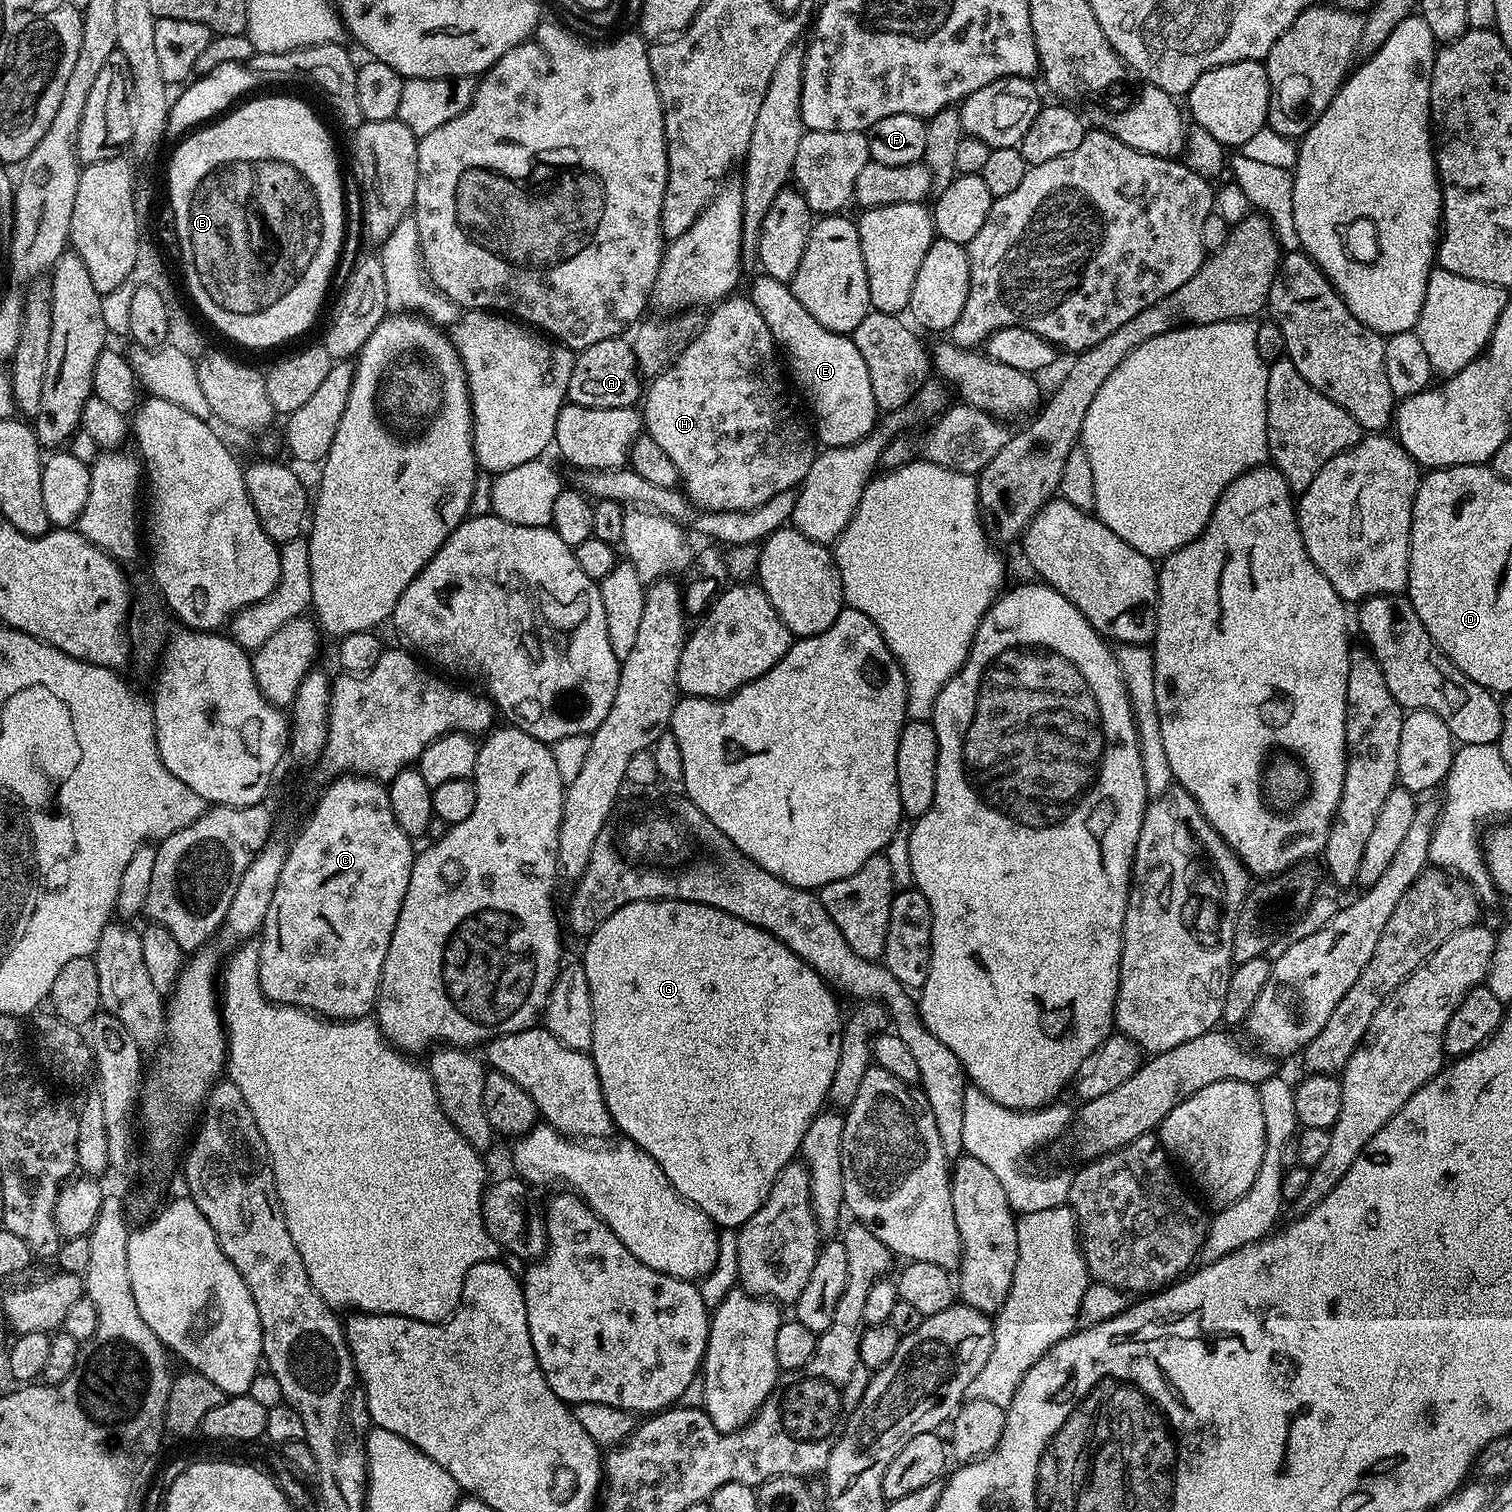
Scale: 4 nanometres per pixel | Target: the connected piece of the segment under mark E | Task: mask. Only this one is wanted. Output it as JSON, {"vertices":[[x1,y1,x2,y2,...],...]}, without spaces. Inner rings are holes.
{"vertices":[[763,274,757,275,758,278,752,284,752,293,750,293,750,299,752,305,758,310,758,314,762,314,762,318,766,318,766,326,770,330,772,339,776,341,777,345,793,360,792,364,792,376,790,372,790,380,800,387,802,395,808,399,808,408,812,411,812,416,816,419,814,422,814,435,815,439,819,441,824,448,837,448,838,446,848,446,854,442,858,442,862,437,867,436,878,423,878,409,874,402,874,390,870,386,870,374,866,370,866,362,862,362,862,354,858,354,858,346,854,346,851,335,841,334,839,332,831,332,826,330,826,326,822,326,822,322,818,322,818,318,814,318,814,314,810,314,810,310,806,310,806,306,802,306,802,302,798,302,798,298,794,298,791,287,785,281,778,278,770,278]]}

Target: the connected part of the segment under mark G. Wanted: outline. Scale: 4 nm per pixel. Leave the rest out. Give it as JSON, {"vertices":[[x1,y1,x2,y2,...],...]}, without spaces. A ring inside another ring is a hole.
{"vertices":[[639,900,638,902,630,902,626,906,622,906,622,910,610,914,610,918,606,918,606,922,602,922,602,926,598,926,598,930,594,930,592,935,587,937,585,944,588,945,584,948,582,963,586,970,586,982,590,982,590,1002,594,1006,594,1034,592,1035,590,1055,594,1066,598,1070,602,1094,612,1115,613,1125,619,1131,621,1128,624,1131,621,1133,627,1139,633,1140,639,1148,646,1150,646,1154,650,1154,650,1158,654,1158,654,1162,658,1162,658,1166,662,1166,666,1178,672,1183,679,1196,686,1198,691,1204,701,1208,721,1229,739,1229,740,1225,746,1223,754,1215,758,1210,758,1206,762,1206,762,1202,766,1202,766,1194,770,1194,770,1186,774,1186,774,1182,781,1170,797,1159,800,1143,810,1126,810,1122,825,1107,828,1091,830,1090,830,1082,834,1078,834,1070,838,1066,838,1054,840,1053,842,1015,840,1016,840,1008,836,1005,835,994,837,995,837,993,830,987,829,981,825,980,820,973,815,972,797,952,791,952,771,932,746,922,742,916,731,916,729,912,723,912,714,906,695,904,689,900]]}

